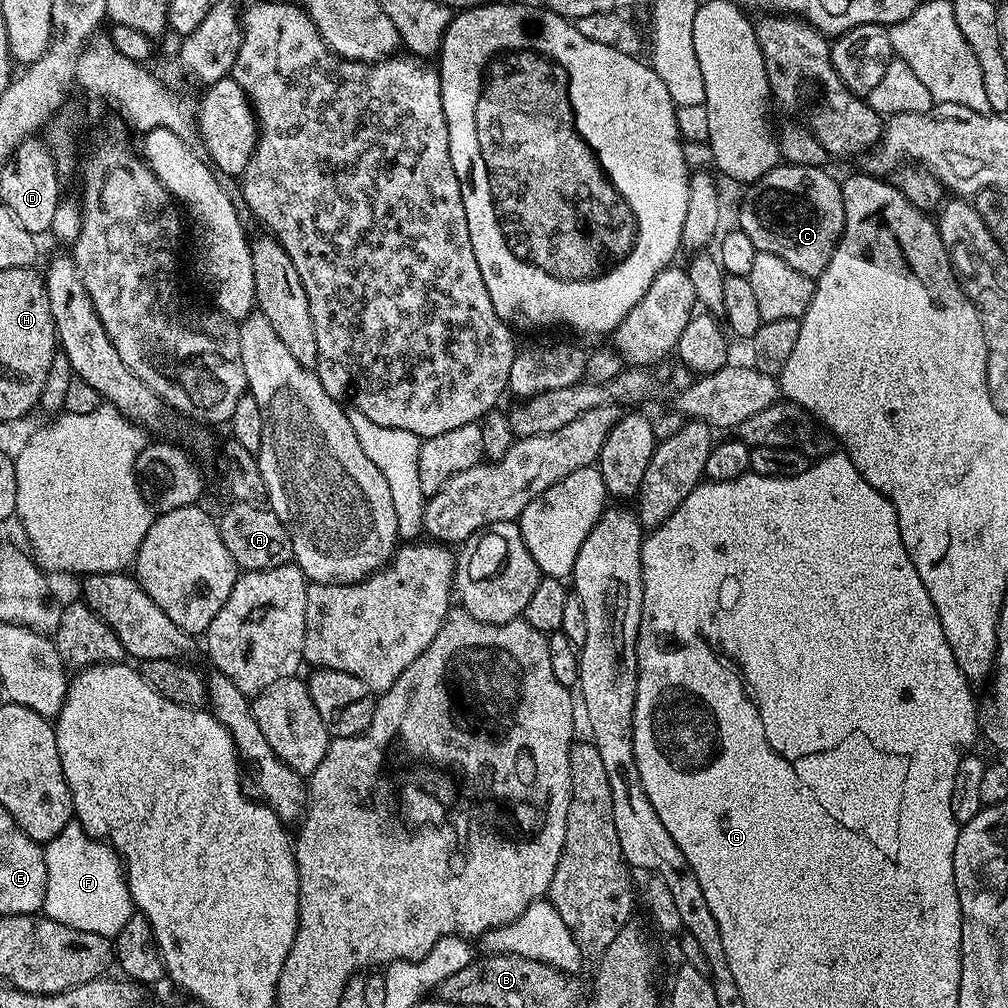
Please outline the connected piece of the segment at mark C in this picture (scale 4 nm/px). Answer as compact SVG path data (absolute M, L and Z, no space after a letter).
M780 162L776 167L770 169L764 177L760 177L747 185L748 193L745 194L744 201L740 204L740 220L738 220L739 228L747 234L750 242L754 242L757 252L778 254L778 258L782 258L782 262L786 262L786 266L794 266L794 270L798 270L798 274L806 274L813 278L820 276L822 270L826 270L826 266L836 249L836 244L840 241L840 235L844 233L844 193L838 190L838 180L836 184L835 178L826 171L823 167L811 168L810 166Z

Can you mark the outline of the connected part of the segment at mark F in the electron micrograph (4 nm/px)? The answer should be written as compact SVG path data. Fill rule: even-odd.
M75 822L68 824L53 840L47 841L43 845L44 857L46 858L46 898L44 899L43 915L48 916L54 922L62 922L62 926L74 926L74 930L90 930L90 934L102 934L109 938L115 938L122 930L122 926L126 926L126 922L134 914L134 905L132 895L128 893L128 882L124 878L124 866L119 856L111 848L109 844L103 840L93 840L83 826Z

